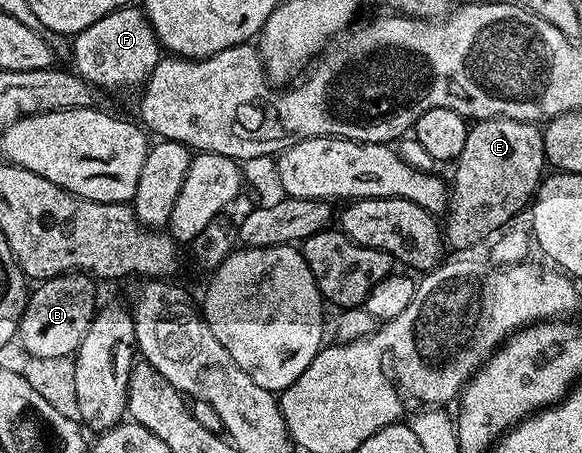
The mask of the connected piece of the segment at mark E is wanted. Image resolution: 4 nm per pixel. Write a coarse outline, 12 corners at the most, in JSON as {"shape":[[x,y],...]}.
{"shape":[[472,123],[441,231],[486,241],[545,175],[540,125]]}

